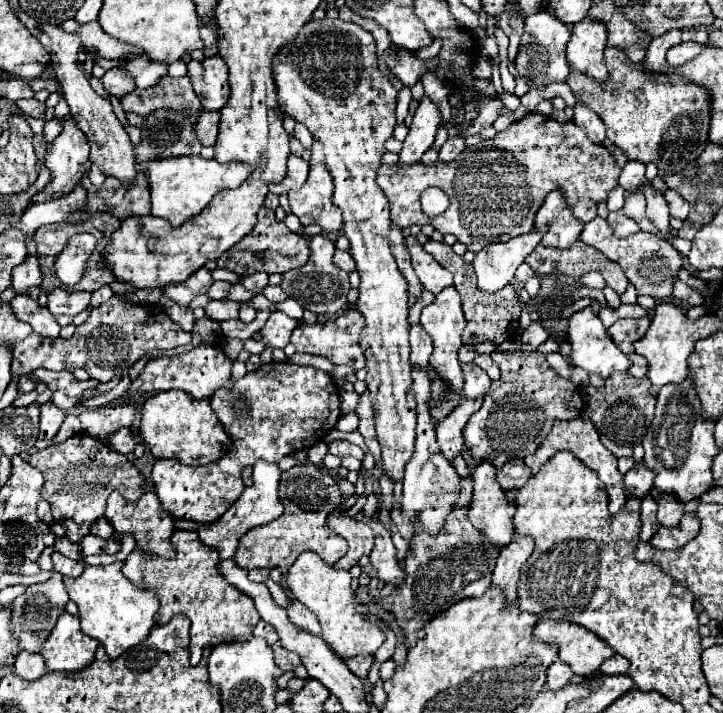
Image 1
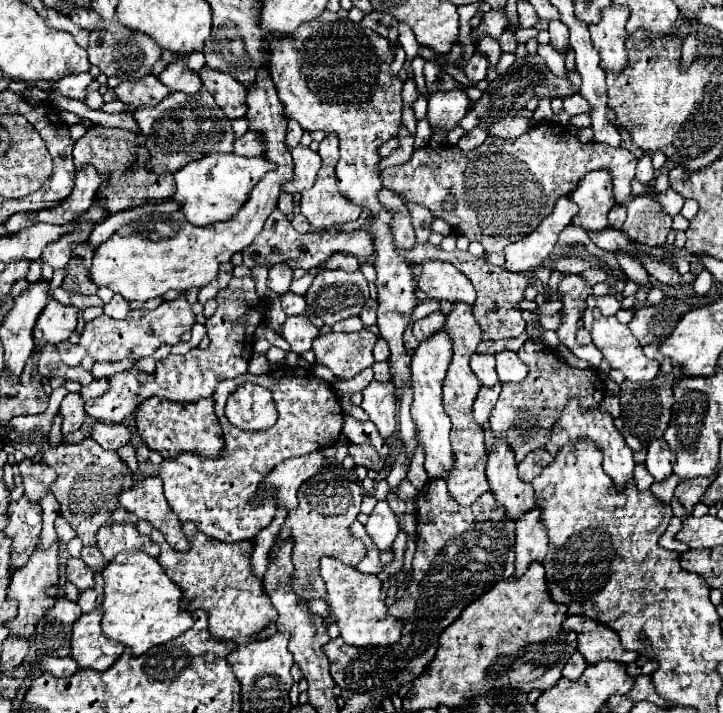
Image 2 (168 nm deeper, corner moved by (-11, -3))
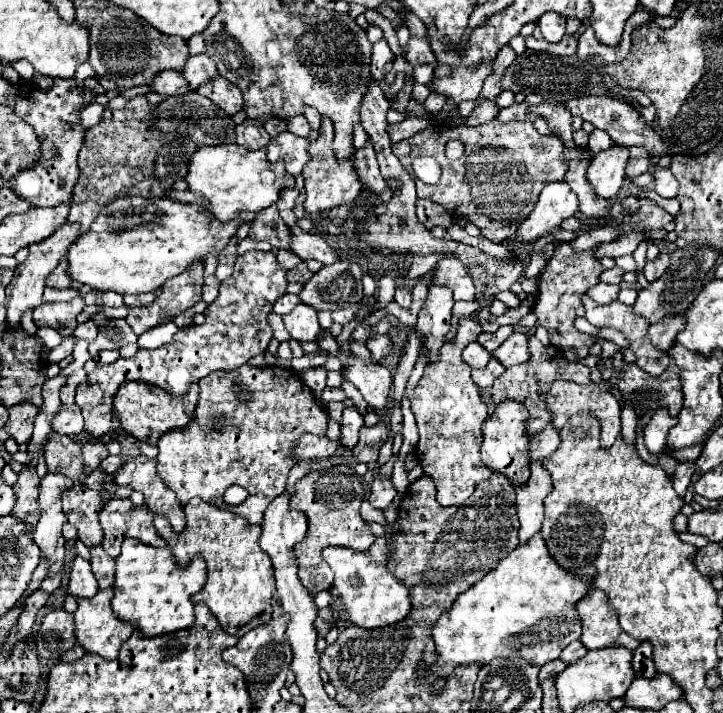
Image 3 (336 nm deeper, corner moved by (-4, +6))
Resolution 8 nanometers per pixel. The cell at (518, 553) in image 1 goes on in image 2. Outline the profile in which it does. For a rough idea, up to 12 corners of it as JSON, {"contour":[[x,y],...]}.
{"contour":[[539,509],[515,521],[515,577],[547,555]]}

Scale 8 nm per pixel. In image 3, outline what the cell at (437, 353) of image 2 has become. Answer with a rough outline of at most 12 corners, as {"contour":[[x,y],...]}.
{"contour":[[432,282],[416,330],[436,360],[450,330],[452,290]]}

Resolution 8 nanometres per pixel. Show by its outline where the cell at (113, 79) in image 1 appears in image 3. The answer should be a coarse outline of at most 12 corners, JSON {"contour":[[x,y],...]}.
{"contour":[[176,70],[152,80],[152,92],[178,96],[190,92],[188,82]]}

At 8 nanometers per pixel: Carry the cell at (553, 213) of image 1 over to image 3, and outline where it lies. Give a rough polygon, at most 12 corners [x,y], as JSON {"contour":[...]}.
{"contour":[[628,148],[594,154],[588,182],[614,198],[626,178]]}

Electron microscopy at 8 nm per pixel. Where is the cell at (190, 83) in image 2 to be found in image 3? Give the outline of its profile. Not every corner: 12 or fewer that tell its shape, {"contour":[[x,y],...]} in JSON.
{"contour":[[208,54],[188,60],[182,76],[190,88],[216,78],[216,62]]}

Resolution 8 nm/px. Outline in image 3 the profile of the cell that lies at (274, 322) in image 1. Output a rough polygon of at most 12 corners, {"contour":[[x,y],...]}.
{"contour":[[300,302],[284,316],[290,336],[316,342],[322,332],[312,306]]}

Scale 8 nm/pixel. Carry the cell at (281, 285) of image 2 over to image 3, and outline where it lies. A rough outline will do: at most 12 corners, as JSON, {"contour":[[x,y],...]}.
{"contour":[[292,250],[278,252],[278,264],[290,270],[300,258]]}

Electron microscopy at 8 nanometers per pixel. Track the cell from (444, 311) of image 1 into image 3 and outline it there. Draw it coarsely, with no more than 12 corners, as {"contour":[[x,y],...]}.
{"contour":[[456,338],[412,392],[416,458],[456,506],[492,470],[480,458],[488,406]]}

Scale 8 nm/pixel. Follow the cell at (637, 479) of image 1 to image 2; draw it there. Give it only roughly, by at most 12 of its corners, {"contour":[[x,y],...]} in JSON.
{"contour":[[663,439],[647,447],[645,467],[655,481],[671,477],[675,455]]}

